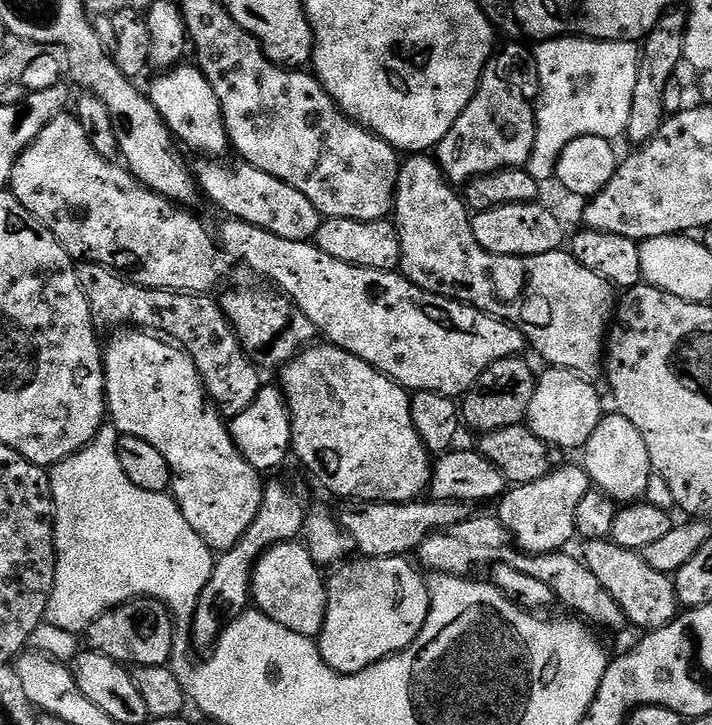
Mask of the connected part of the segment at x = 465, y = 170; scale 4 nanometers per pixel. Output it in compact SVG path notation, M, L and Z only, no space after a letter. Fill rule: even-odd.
M508 44L501 52L499 49L488 61L474 98L468 103L466 110L462 110L458 122L450 126L450 134L446 134L446 138L442 138L442 142L434 149L435 159L449 184L463 186L469 180L503 168L519 168L527 165L536 137L536 109L533 101L531 99L528 101L528 95L531 92L533 95L537 74L536 53L524 44Z

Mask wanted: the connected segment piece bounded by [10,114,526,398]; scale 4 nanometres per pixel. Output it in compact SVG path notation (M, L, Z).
M61 114L55 116L34 138L32 145L16 159L16 165L12 171L12 179L10 181L10 191L12 195L18 198L18 202L22 202L22 206L26 206L26 210L30 210L30 214L34 214L34 218L38 218L38 222L42 222L48 227L50 234L54 234L54 238L58 238L58 242L62 242L62 246L72 255L73 260L77 262L92 260L96 264L101 264L104 268L111 268L113 272L131 280L133 284L140 284L143 288L165 288L171 292L208 294L213 291L211 288L218 287L227 278L228 271L235 264L244 263L250 271L257 272L258 275L265 276L268 280L273 280L276 283L273 285L279 291L286 296L290 296L292 303L298 306L298 310L302 310L302 314L306 314L306 318L310 318L310 322L314 322L317 333L327 343L335 344L337 348L362 358L362 362L374 366L379 372L386 374L403 388L407 388L409 393L433 392L434 394L442 394L443 396L451 396L453 398L463 397L464 393L472 389L474 382L478 382L478 378L486 369L494 366L494 362L498 362L502 358L520 356L523 353L523 348L526 348L523 331L517 325L510 324L507 320L499 320L497 316L486 314L469 304L463 304L461 300L451 300L433 292L424 292L416 284L410 283L399 271L383 272L382 270L370 270L369 268L359 268L346 262L338 262L338 258L330 258L330 254L326 254L320 248L317 248L315 243L290 242L290 238L278 238L278 234L270 234L258 226L231 218L223 221L225 224L220 228L220 237L211 236L208 233L207 226L192 213L192 210L184 206L174 207L172 201L162 198L156 192L151 192L144 184L138 183L132 177L132 173L128 171L127 167L112 167L116 166L102 159L98 154L98 150L94 150L94 146L90 146L90 138L86 138L86 133L82 130L82 126L78 126L75 115Z

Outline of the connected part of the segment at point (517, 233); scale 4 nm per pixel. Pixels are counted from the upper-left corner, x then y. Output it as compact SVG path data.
M540 202L511 204L475 213L472 216L472 229L474 238L478 238L478 246L499 256L537 256L561 251L564 228L560 225L559 218L542 205Z

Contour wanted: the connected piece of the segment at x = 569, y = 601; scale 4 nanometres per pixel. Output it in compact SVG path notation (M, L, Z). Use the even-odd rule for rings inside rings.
M469 515L458 526L442 528L438 532L431 532L423 540L418 549L418 557L429 569L429 573L444 572L448 576L471 577L475 568L485 564L505 564L512 566L522 574L530 574L530 578L538 578L555 594L557 601L565 604L572 612L577 612L585 621L590 620L602 628L625 627L626 621L622 606L606 594L602 582L594 578L594 574L584 565L583 559L567 556L567 551L547 552L546 554L523 553L514 543L514 538L508 533L507 528L495 515L476 516ZM588 619L588 620L587 620Z

